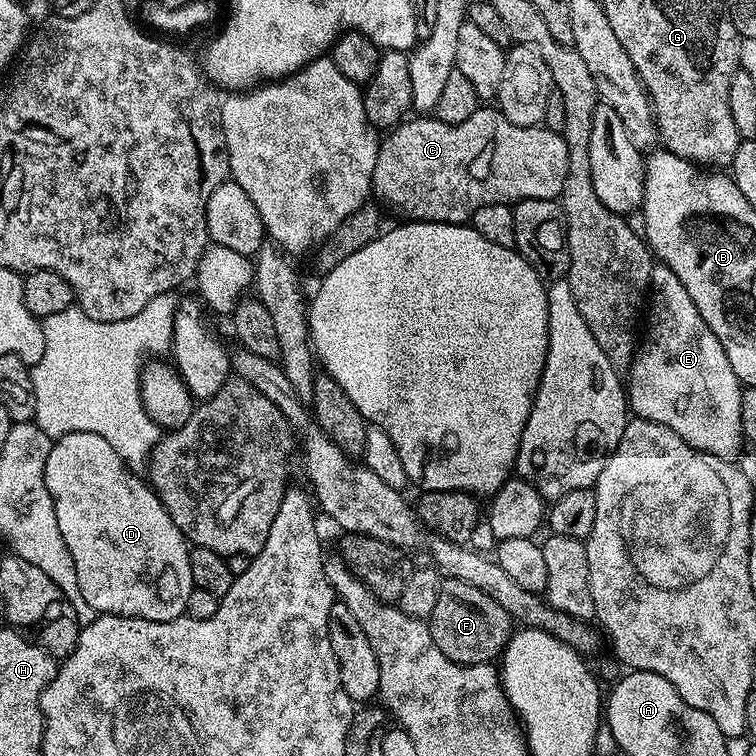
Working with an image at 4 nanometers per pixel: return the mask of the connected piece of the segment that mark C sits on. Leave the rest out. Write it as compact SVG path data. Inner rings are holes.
M492 106L477 107L476 112L470 114L470 118L466 118L466 122L458 122L457 124L447 124L428 114L416 118L420 120L412 119L408 118L397 124L385 135L388 137L383 137L380 140L380 149L378 150L378 158L374 166L374 178L372 179L372 192L375 199L381 205L387 206L389 204L394 211L401 212L404 215L401 217L407 218L409 221L425 220L426 222L438 222L439 224L463 224L471 221L474 210L478 210L487 204L512 206L517 201L524 199L556 200L562 194L562 186L566 182L566 142L561 133L543 126L514 126L514 122L510 122L510 118L506 118Z

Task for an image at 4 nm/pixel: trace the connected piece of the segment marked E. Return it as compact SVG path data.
M659 262L652 265L646 328L647 324L648 333L643 333L626 372L629 409L639 419L653 420L674 430L700 452L732 460L741 451L740 444L745 443L742 385L730 366L730 358L726 358L726 350L722 350L722 342L706 326L706 318L698 314L698 306L686 294L686 286L678 282L678 274Z

